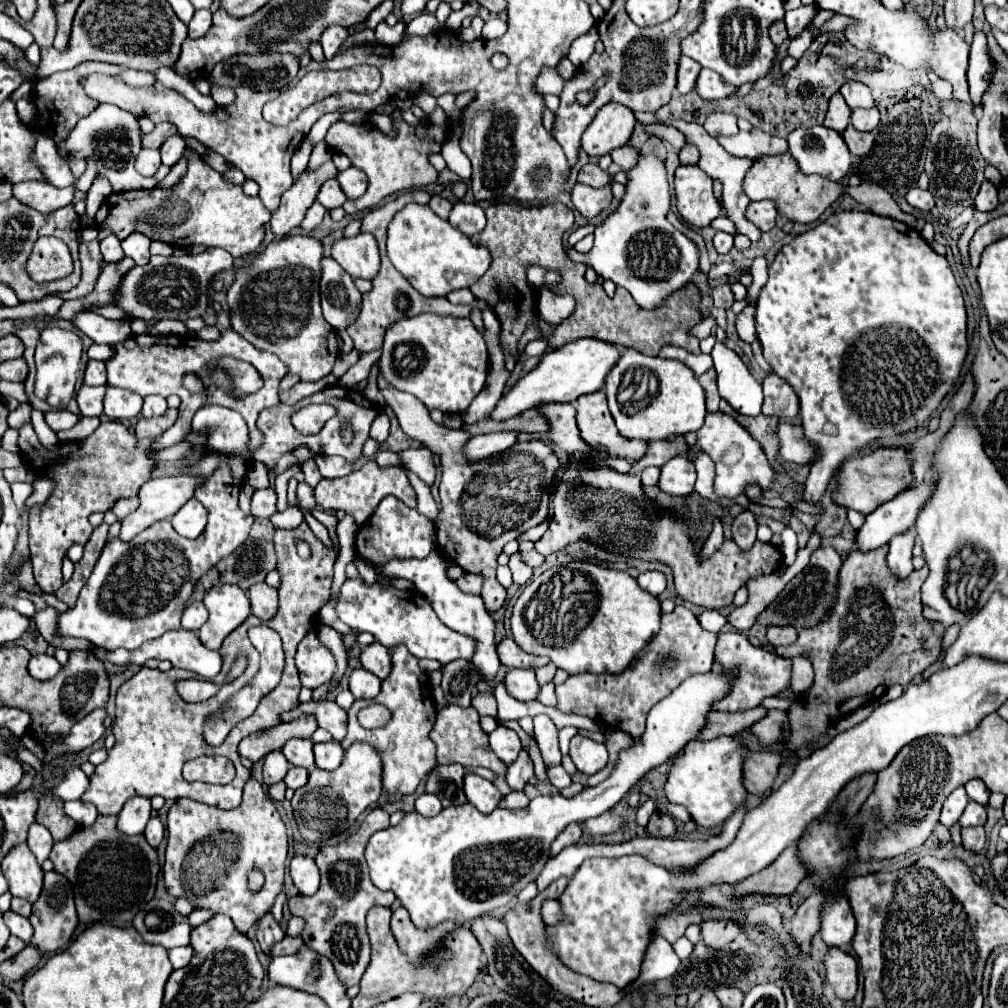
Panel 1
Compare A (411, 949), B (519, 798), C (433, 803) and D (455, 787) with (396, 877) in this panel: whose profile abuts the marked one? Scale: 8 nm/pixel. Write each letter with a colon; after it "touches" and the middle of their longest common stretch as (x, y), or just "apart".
A: touches (426, 927)
B: touches (514, 808)
C: touches (427, 816)
D: touches (455, 805)

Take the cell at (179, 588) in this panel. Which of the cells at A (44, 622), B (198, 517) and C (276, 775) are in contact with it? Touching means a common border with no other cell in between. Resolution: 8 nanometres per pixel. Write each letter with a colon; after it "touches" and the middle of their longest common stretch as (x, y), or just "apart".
A: touches (56, 626)
B: touches (204, 527)
C: apart

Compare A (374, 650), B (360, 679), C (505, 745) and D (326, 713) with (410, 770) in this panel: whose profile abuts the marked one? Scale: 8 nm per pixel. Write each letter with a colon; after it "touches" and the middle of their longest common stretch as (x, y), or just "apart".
A: touches (391, 665)
B: touches (375, 696)
C: apart
D: touches (347, 726)

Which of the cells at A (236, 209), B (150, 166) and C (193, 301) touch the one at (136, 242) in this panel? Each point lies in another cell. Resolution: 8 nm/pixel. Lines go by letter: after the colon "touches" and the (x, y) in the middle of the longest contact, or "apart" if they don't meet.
A: touches (140, 232)
B: apart
C: touches (144, 265)

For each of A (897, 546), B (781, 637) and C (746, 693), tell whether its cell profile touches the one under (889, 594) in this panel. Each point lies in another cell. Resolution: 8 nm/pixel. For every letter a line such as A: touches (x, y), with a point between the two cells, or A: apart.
A: touches (890, 569)
B: touches (790, 643)
C: touches (782, 656)

